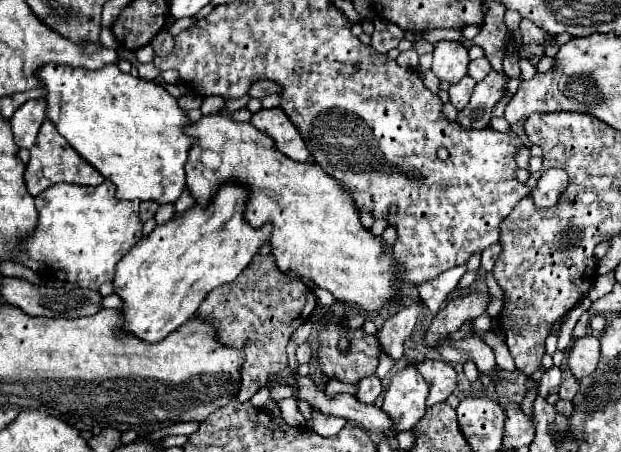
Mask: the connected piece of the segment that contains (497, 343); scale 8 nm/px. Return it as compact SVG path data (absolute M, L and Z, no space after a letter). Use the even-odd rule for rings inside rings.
M489 333L483 337L485 343L489 343L495 351L495 357L497 357L497 365L503 369L503 371L509 371L509 373L517 373L517 367L509 355L509 349L507 349L507 343L503 337L495 337L495 333Z

